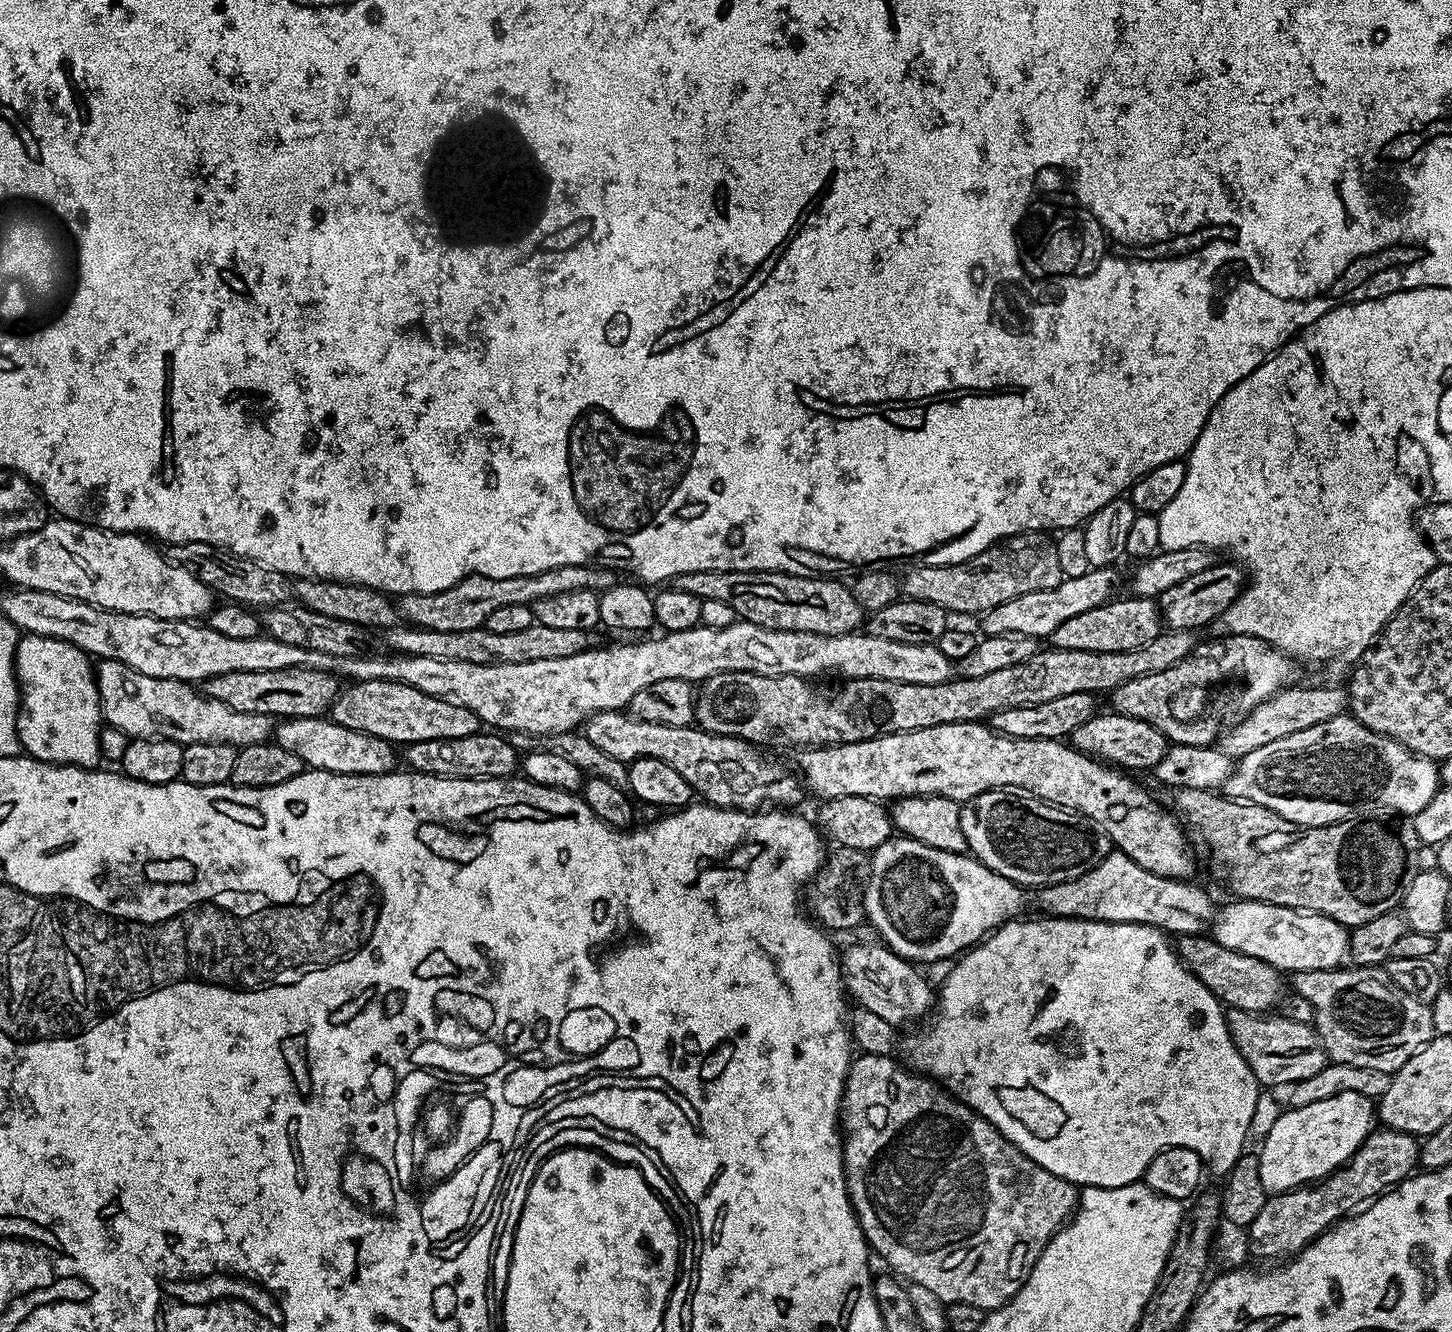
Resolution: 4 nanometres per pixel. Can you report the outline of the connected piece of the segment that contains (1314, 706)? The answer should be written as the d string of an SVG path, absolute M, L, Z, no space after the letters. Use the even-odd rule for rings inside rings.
M1318 684L1314 688L1296 687L1289 686L1276 692L1266 702L1254 706L1250 714L1225 728L1218 741L1222 754L1235 762L1253 750L1267 746L1269 742L1278 742L1278 738L1298 734L1298 730L1307 730L1310 726L1318 726L1318 722L1330 722L1330 718L1345 715L1349 707L1348 693L1343 687L1330 688L1326 684Z

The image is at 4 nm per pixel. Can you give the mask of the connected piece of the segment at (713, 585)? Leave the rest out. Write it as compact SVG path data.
M691 572L677 576L674 586L678 590L686 590L686 594L694 594L699 600L715 598L717 602L727 602L734 606L739 619L763 628L837 636L857 631L865 623L866 613L854 598L851 587L847 583L839 584L836 580L839 579L791 576L789 572Z

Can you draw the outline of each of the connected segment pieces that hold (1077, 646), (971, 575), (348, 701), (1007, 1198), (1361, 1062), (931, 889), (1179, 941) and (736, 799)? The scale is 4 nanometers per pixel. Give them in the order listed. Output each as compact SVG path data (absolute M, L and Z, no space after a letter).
M1129 595L1128 600L1113 598L1100 608L1086 610L1086 614L1078 614L1062 622L1058 630L1050 637L1051 647L1062 650L1138 650L1138 646L1146 646L1146 642L1154 642L1162 630L1162 617L1157 601L1152 598Z
M1023 532L1007 536L982 554L961 564L920 564L902 576L902 592L909 600L925 600L942 606L949 614L983 614L1010 598L1034 594L1034 590L1054 590L1066 577L1058 563L1056 541L1044 532Z
M358 680L341 687L332 703L330 719L338 722L338 726L346 726L346 730L374 734L394 746L430 742L434 738L466 738L482 728L474 710L454 706L454 702L442 702L442 698L422 694L422 690L414 690L414 686L389 680Z
M870 1053L857 1055L855 1059L853 1059L851 1068L848 1069L848 1077L844 1083L844 1096L840 1100L840 1128L842 1129L842 1143L844 1146L844 1177L846 1178L846 1186L848 1187L848 1196L852 1200L852 1208L856 1212L856 1220L860 1223L860 1228L864 1232L864 1239L867 1240L869 1249L871 1249L875 1255L877 1252L877 1254L893 1268L889 1269L891 1269L897 1277L903 1278L908 1284L926 1286L933 1294L938 1294L938 1298L946 1306L949 1304L965 1304L966 1306L978 1306L985 1310L1001 1308L1003 1304L1011 1302L1014 1298L1014 1294L1018 1294L1018 1290L1024 1285L1026 1278L1030 1278L1030 1270L1034 1270L1034 1266L1038 1262L1042 1250L1050 1243L1053 1236L1055 1236L1065 1224L1069 1223L1070 1217L1075 1213L1078 1207L1077 1185L1071 1184L1069 1180L1058 1178L1058 1174L1050 1174L1050 1170L1046 1170L1042 1166L1035 1164L1030 1158L1026 1158L1026 1154L1022 1154L1022 1150L1018 1150L1018 1146L1011 1144L991 1122L979 1116L979 1114L976 1113L973 1108L969 1108L967 1104L956 1099L951 1092L941 1087L937 1081L929 1078L927 1075L917 1074L907 1067L905 1067L906 1069L899 1068L894 1061L895 1059L893 1059L892 1056L879 1056L878 1054Z
M1341 966L1331 972L1297 972L1291 977L1290 984L1296 987L1293 988L1295 995L1306 998L1306 1002L1314 1006L1314 1027L1333 1064L1362 1066L1394 1074L1433 1038L1431 1007L1400 989L1383 967Z
M900 834L870 852L868 880L864 883L864 914L884 947L896 952L902 959L922 962L921 965L926 966L935 960L949 961L957 957L979 944L986 934L1001 924L1017 919L1028 904L1024 892L1021 885L990 870L971 854L935 849Z
M1197 934L1195 936L1176 936L1174 940L1176 955L1188 967L1190 972L1213 992L1221 1005L1237 1008L1257 1014L1268 1014L1272 1008L1281 1003L1285 995L1285 977L1270 962L1262 962L1262 958L1250 958L1250 954L1238 954L1238 950L1226 950L1211 935Z
M602 710L582 725L584 737L602 754L631 762L638 758L658 758L667 762L690 782L693 793L718 808L756 810L761 806L796 806L806 788L799 775L787 772L776 760L760 756L761 749L737 736L716 736L699 726L679 728L658 726L658 722L635 720L624 710Z

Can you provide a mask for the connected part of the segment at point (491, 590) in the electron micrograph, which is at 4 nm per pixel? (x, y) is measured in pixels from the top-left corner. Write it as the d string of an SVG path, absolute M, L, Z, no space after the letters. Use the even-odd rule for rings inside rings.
M558 566L554 570L546 570L529 576L518 578L486 578L485 576L468 576L446 590L438 590L434 594L414 594L401 596L398 600L398 612L404 616L409 625L430 630L474 630L484 627L486 618L494 614L502 606L522 606L533 604L535 600L550 598L554 594L566 594L570 590L592 589L593 592L605 592L618 583L618 576L611 567L589 566Z

